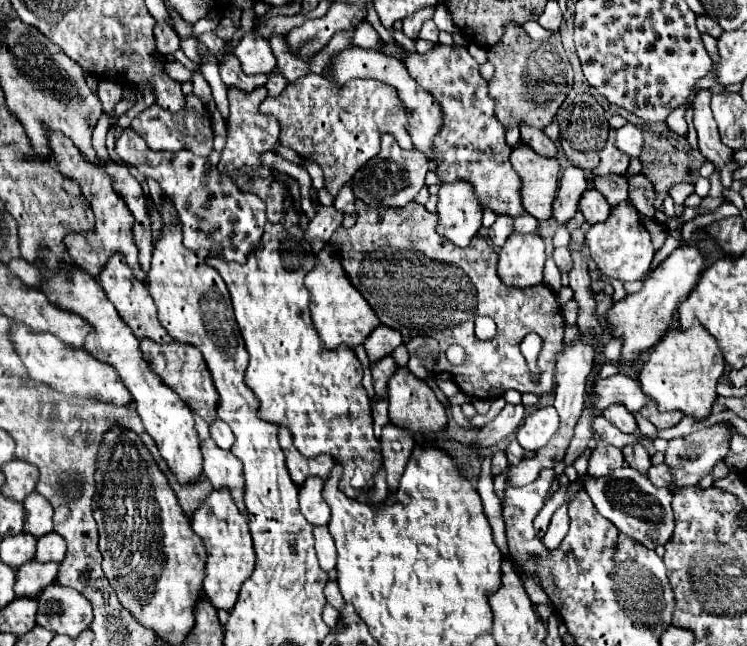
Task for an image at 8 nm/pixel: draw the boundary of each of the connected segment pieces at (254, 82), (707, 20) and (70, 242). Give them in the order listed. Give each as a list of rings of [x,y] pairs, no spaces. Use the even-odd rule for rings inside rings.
[[[225,54],[219,60],[219,74],[221,74],[221,80],[227,86],[237,86],[245,92],[251,92],[253,88],[263,86],[267,82],[267,76],[247,76],[247,74],[243,74],[241,64],[239,64],[235,54],[229,54],[229,56]]]
[[[707,14],[697,16],[697,28],[699,28],[701,34],[711,34],[713,38],[719,38],[719,36],[723,34],[721,26],[719,26],[711,16],[707,16]]]
[[[49,130],[47,134],[49,140],[49,150],[53,160],[61,166],[63,174],[69,178],[75,178],[81,184],[81,192],[85,194],[85,198],[91,204],[91,210],[95,214],[95,228],[87,230],[87,232],[71,232],[65,236],[65,248],[71,256],[71,260],[75,264],[79,264],[81,268],[87,268],[87,272],[91,272],[95,278],[99,274],[99,268],[103,268],[103,264],[109,260],[111,252],[123,252],[125,260],[129,264],[129,268],[135,272],[135,276],[139,276],[139,280],[147,280],[147,276],[143,274],[143,270],[139,268],[137,262],[137,248],[135,242],[131,240],[131,228],[133,228],[133,216],[125,204],[125,200],[115,192],[113,188],[113,178],[107,174],[105,164],[91,164],[85,160],[85,156],[79,152],[79,148],[75,148],[75,144],[63,136],[63,132],[55,132]]]

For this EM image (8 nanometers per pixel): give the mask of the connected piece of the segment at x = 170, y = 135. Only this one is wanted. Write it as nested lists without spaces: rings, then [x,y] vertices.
[[[195,94],[187,96],[187,108],[181,114],[171,116],[171,112],[153,104],[149,108],[145,108],[143,112],[139,112],[137,118],[133,118],[131,128],[135,132],[139,132],[147,140],[147,146],[151,146],[153,150],[167,150],[167,152],[189,150],[189,152],[195,152],[197,156],[205,156],[205,158],[213,152],[211,116],[205,110],[203,102]]]

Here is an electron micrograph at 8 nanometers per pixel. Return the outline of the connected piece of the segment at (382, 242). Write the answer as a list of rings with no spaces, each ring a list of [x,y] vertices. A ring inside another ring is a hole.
[[[357,200],[355,210],[357,210],[357,224],[351,228],[343,228],[343,226],[337,228],[335,236],[331,236],[331,244],[335,244],[335,248],[343,256],[345,272],[351,276],[351,282],[367,298],[377,318],[385,326],[397,328],[403,334],[405,342],[413,336],[433,336],[441,346],[441,354],[435,370],[449,372],[455,384],[467,396],[493,400],[503,396],[509,388],[521,394],[533,392],[537,396],[549,394],[553,390],[557,356],[559,352],[563,352],[565,318],[561,314],[557,296],[549,286],[545,286],[543,282],[531,288],[511,288],[503,284],[503,280],[497,274],[497,252],[489,246],[487,238],[477,234],[467,248],[459,248],[451,244],[447,238],[439,236],[437,232],[439,216],[429,212],[425,206],[417,202],[411,202],[403,208],[383,208],[383,206],[371,208],[365,202]],[[479,316],[491,316],[497,324],[497,336],[489,342],[481,342],[475,338],[473,324],[475,324],[475,318]],[[529,332],[537,332],[543,338],[543,348],[553,350],[553,358],[537,358],[537,366],[541,370],[539,380],[531,380],[529,366],[519,350],[521,340]],[[451,344],[461,344],[467,352],[467,360],[461,366],[451,366],[443,354],[445,348],[449,348]]]

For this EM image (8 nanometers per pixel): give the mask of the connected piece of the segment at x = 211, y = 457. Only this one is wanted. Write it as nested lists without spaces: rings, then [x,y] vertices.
[[[213,440],[201,442],[201,452],[203,452],[203,472],[211,480],[213,488],[231,488],[231,496],[235,504],[243,510],[245,514],[245,504],[243,504],[243,468],[239,460],[231,454],[231,450],[219,448]]]

